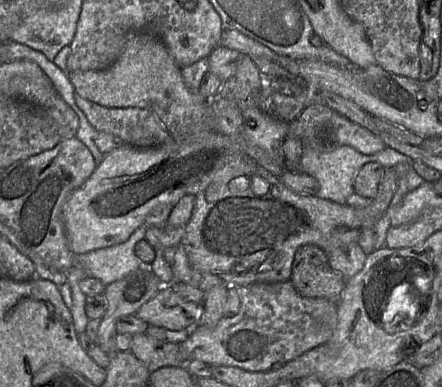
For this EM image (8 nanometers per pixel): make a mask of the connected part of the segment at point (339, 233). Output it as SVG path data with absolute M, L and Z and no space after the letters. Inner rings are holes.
M229 153L219 160L218 169L203 176L191 186L195 189L196 204L190 220L185 225L182 245L190 266L198 271L218 276L228 286L240 287L251 283L279 283L289 281L297 249L311 244L321 248L327 255L332 250L357 243L363 228L372 226L387 211L398 186L398 177L393 167L384 169L376 196L363 208L302 195L287 188L280 180L245 153ZM244 178L249 187L241 192L232 192L230 183Z

